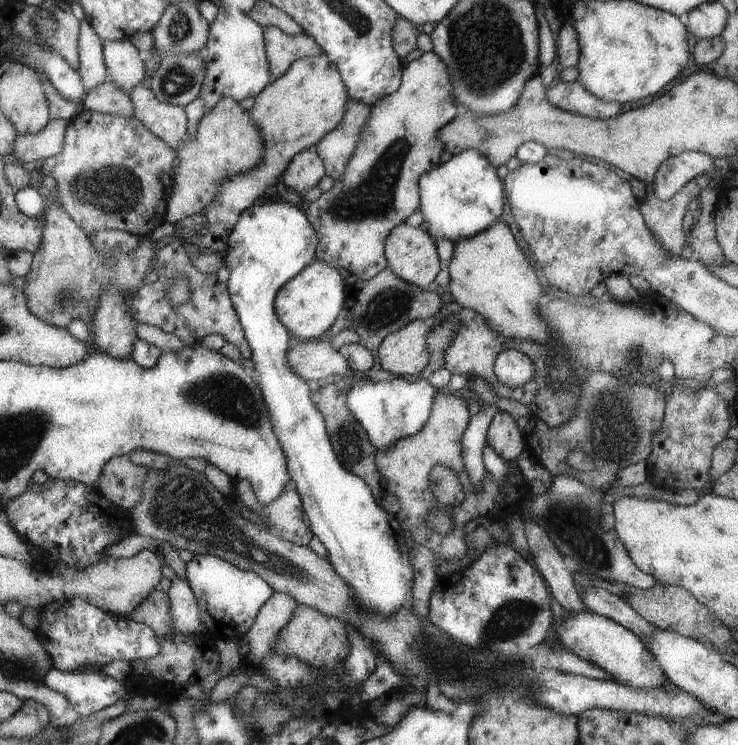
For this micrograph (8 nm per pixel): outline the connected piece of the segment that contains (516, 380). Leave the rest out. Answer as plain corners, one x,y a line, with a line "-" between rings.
508,349
496,356
494,373
500,382
508,387
517,388
534,382
536,368
533,360
525,352

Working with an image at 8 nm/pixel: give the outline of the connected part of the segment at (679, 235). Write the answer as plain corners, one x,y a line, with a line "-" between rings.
694,177
667,201
658,198
649,187
647,197
640,202
648,227
670,255
680,257
684,248
686,236
682,230
682,218
690,198
700,196
700,186
708,186
708,177

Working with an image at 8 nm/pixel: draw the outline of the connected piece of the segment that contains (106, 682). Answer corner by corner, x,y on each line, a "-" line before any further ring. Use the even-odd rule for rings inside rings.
52,666
42,678
42,682
48,688
63,694
81,716
102,711
104,707
132,695
126,691
124,683
98,670
71,673
60,672

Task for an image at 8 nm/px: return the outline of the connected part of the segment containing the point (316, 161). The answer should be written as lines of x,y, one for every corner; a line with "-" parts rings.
308,149
300,151
294,156
283,176
284,184
296,190
296,192
306,193
310,188
318,186
324,172
324,165
321,157

